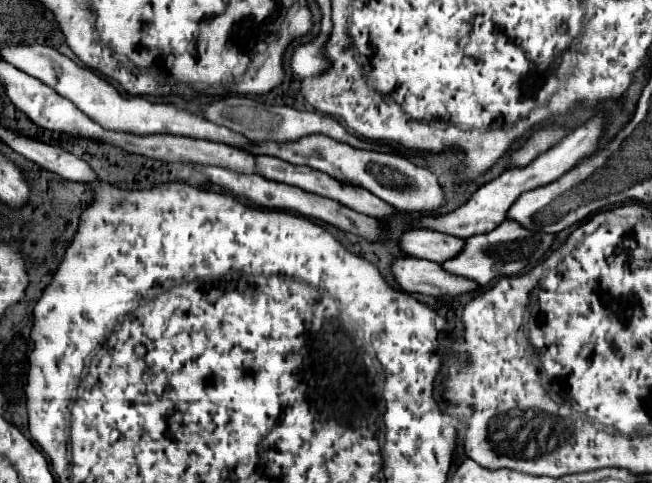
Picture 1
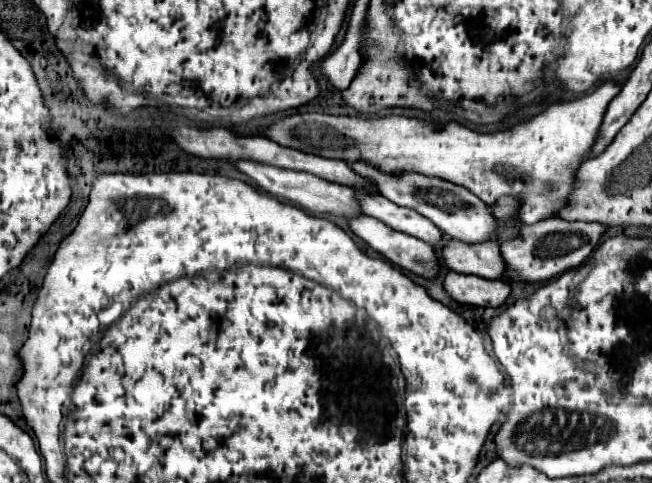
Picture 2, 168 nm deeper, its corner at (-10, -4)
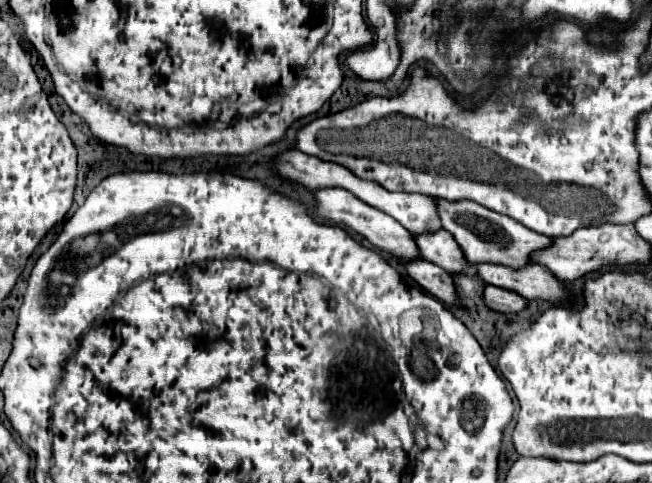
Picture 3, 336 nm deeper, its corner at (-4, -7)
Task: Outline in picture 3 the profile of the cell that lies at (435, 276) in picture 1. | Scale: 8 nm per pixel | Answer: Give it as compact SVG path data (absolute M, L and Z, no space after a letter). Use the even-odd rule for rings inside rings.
M486 286L484 292L486 304L496 312L522 312L528 308L528 300L512 290L500 288L500 286Z

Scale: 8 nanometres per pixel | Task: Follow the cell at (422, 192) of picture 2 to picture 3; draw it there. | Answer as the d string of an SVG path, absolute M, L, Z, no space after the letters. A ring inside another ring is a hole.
M438 200L438 210L442 216L442 228L454 234L456 242L462 246L466 258L472 264L500 264L512 270L526 268L530 264L532 252L544 250L548 244L552 244L552 238L542 236L534 230L528 230L516 220L496 214L488 208L482 208L480 204L470 200L462 200L462 202Z

